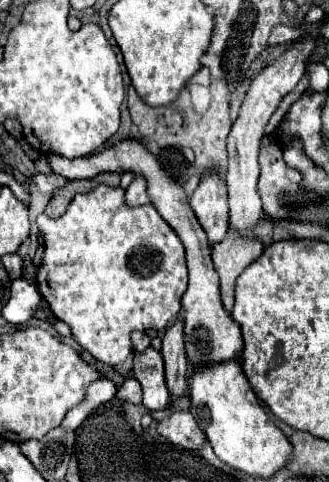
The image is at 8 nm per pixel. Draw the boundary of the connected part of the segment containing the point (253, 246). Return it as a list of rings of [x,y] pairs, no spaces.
[[[232,231],[220,243],[212,245],[212,261],[220,275],[220,295],[226,311],[232,311],[234,305],[236,277],[254,263],[262,251],[264,247],[256,237],[236,235]]]

